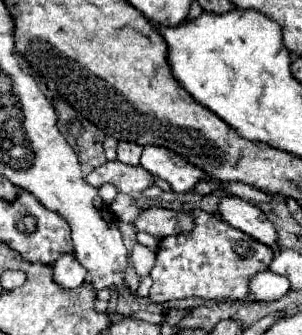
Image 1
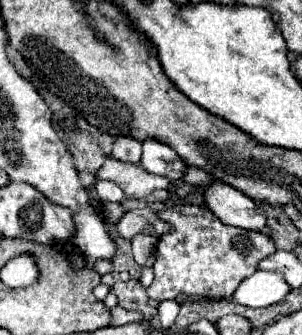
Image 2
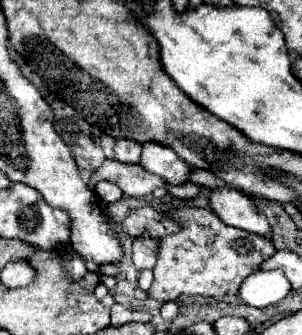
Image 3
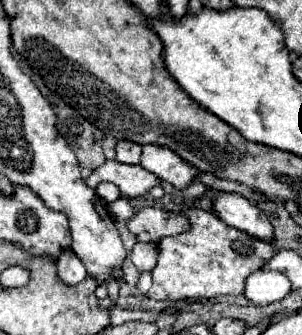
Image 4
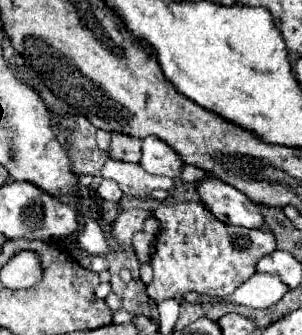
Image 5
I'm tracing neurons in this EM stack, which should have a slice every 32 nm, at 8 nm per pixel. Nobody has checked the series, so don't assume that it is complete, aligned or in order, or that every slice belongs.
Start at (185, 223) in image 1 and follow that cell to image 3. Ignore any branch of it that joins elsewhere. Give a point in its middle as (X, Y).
(147, 219)

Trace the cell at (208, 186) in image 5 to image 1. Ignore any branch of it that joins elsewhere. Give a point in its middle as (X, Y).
(240, 214)

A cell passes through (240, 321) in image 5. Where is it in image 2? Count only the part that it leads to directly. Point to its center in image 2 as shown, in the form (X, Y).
(235, 330)

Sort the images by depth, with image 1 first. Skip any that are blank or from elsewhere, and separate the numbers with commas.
1, 4, 3, 2, 5

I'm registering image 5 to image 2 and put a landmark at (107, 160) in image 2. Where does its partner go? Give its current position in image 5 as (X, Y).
(107, 160)

